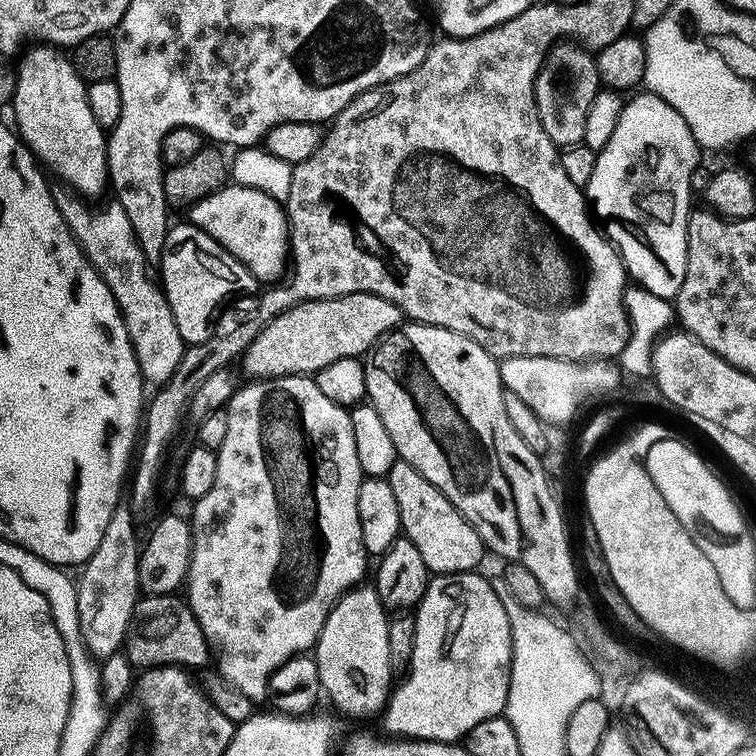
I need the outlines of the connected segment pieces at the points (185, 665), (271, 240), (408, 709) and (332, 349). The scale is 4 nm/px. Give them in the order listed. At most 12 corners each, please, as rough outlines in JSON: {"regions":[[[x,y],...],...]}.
{"regions":[[[179,595],[138,608],[126,656],[141,669],[200,668],[210,656]],[[228,184],[189,223],[259,283],[285,275],[291,228],[281,201]],[[480,574],[437,575],[392,738],[504,716],[511,624]],[[359,292],[260,328],[249,381],[315,377],[372,351],[406,317]]]}

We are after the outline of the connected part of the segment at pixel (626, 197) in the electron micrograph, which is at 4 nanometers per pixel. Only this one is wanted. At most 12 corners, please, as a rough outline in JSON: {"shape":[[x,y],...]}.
{"shape":[[627,101],[586,196],[629,277],[672,302],[702,149]]}

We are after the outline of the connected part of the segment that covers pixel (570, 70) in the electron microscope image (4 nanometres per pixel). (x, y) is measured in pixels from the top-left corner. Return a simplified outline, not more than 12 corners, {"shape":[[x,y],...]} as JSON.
{"shape":[[562,42],[536,80],[540,121],[562,150],[584,141],[602,91],[595,55]]}

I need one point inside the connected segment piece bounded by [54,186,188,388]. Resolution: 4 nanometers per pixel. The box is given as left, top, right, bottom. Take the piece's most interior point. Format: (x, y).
(106, 236)

